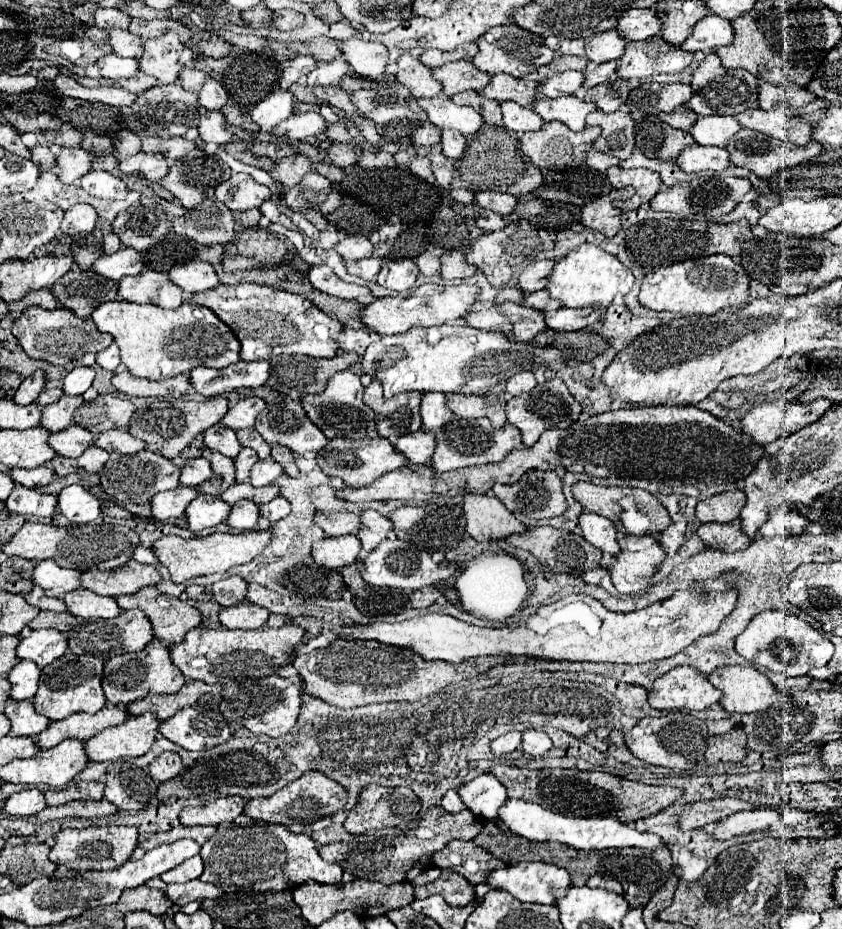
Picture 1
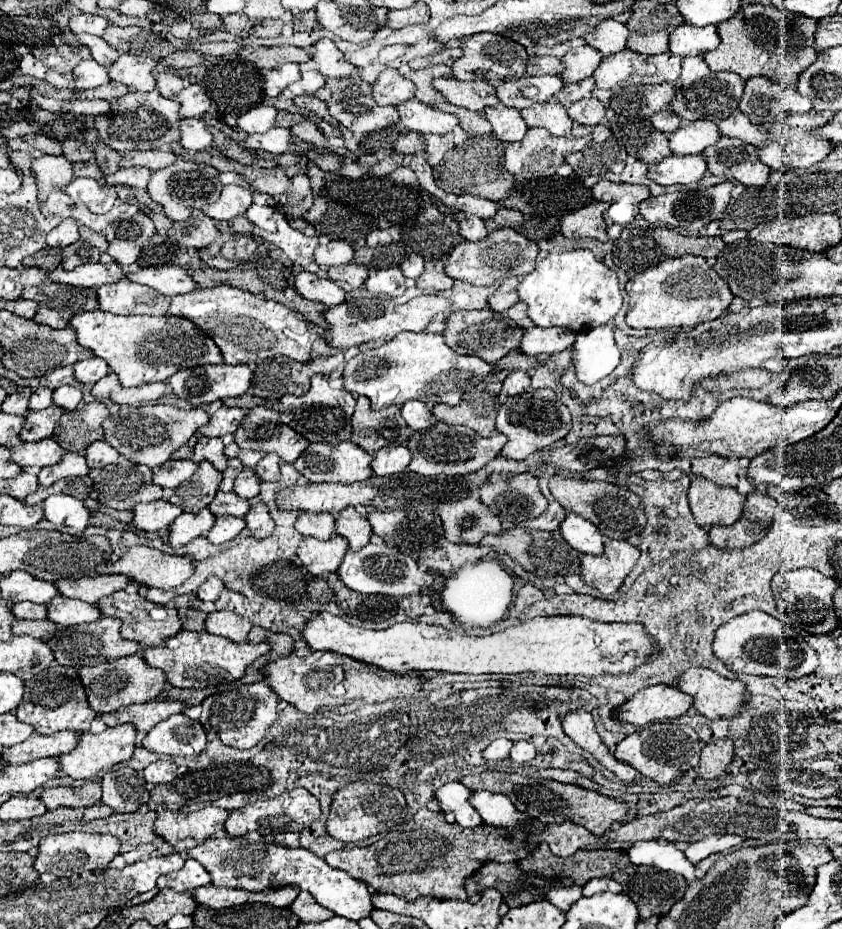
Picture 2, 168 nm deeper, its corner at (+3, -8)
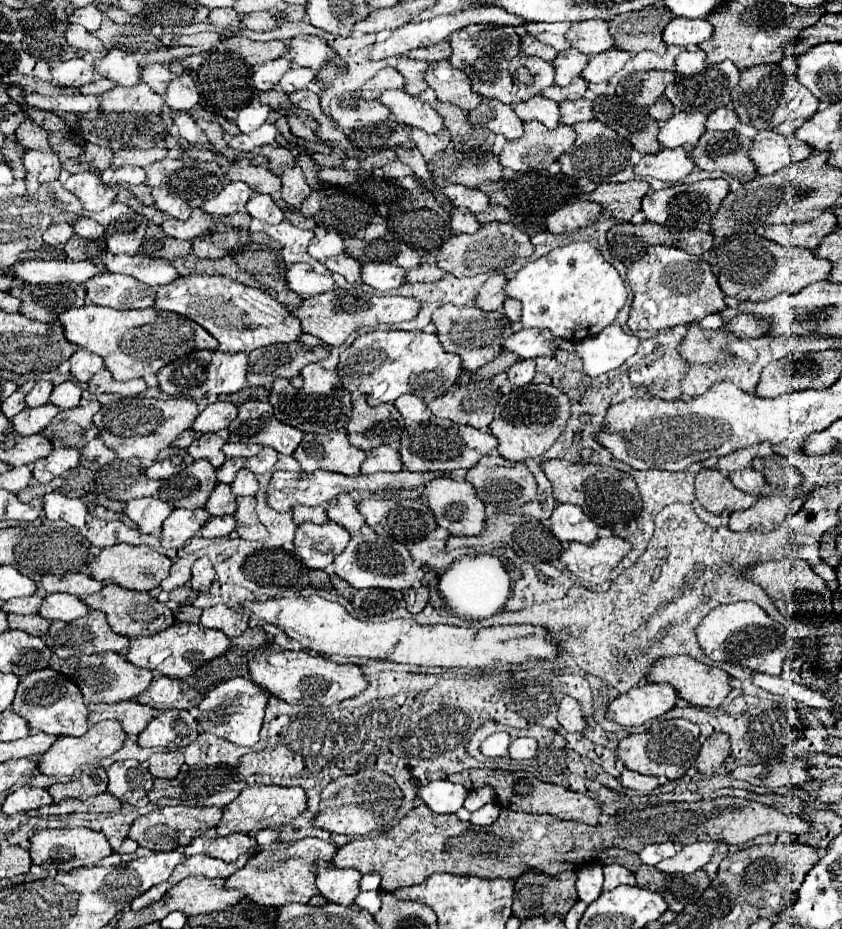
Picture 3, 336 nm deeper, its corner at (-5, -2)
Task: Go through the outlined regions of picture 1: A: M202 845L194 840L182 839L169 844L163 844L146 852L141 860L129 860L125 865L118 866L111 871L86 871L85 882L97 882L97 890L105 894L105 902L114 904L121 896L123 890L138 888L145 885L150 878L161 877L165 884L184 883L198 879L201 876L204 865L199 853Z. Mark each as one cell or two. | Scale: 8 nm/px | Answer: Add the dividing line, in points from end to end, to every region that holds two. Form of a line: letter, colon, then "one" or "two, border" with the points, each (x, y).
A: two, border (197, 855), (181, 861), (159, 876)

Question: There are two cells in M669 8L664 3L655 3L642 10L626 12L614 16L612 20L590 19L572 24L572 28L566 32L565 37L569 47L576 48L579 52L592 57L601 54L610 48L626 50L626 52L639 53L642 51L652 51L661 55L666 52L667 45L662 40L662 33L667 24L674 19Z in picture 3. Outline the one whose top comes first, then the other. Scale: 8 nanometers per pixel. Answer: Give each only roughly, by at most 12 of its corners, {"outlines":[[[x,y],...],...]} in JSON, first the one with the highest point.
{"outlines":[[[664,3],[614,16],[610,35],[631,53],[667,49],[674,18]],[[609,20],[575,22],[569,47],[589,57],[615,48]]]}

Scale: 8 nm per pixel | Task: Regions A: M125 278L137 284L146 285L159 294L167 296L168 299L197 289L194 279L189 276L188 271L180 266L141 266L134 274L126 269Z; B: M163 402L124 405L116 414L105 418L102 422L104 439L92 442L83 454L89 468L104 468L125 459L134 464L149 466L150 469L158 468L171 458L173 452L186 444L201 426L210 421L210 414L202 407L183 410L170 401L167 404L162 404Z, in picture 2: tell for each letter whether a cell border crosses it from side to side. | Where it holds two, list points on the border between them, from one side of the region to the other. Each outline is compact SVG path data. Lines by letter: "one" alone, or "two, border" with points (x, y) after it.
A: one
B: two, border (103, 439), (114, 449), (122, 459)

